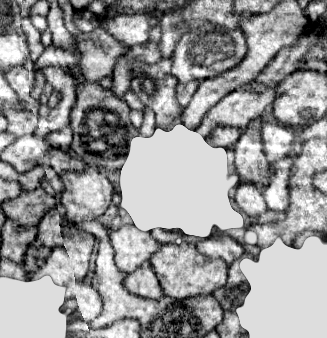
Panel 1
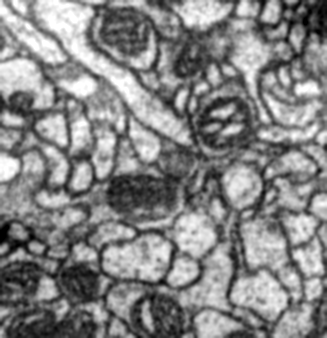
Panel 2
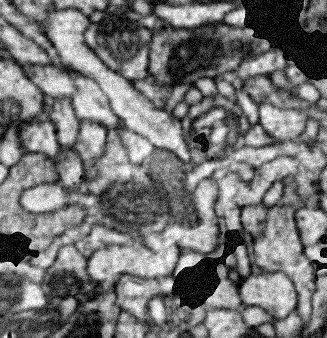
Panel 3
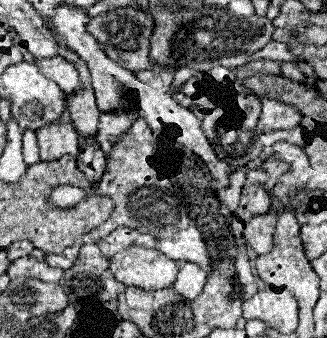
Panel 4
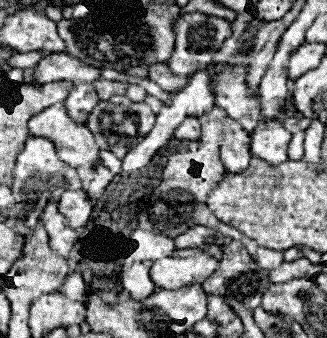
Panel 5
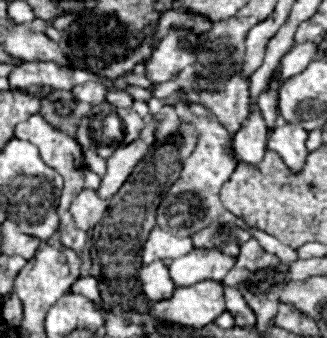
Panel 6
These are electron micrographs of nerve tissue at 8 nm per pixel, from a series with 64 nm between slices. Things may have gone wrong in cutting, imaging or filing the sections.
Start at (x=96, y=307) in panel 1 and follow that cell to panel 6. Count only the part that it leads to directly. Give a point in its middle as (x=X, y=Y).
(x=72, y=311)

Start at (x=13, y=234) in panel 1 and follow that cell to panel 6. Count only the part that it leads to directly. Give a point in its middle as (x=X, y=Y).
(x=3, y=272)

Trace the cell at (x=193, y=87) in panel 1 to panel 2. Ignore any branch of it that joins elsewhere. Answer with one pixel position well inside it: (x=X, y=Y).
(x=151, y=81)

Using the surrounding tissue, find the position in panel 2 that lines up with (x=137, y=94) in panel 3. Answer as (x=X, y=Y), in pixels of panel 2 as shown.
(x=147, y=88)

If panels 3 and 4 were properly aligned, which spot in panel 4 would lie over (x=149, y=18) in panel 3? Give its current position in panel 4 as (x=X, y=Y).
(x=146, y=7)

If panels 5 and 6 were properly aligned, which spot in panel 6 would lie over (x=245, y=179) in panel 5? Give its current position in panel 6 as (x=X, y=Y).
(x=260, y=175)

